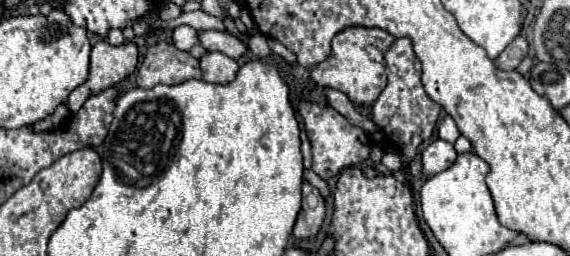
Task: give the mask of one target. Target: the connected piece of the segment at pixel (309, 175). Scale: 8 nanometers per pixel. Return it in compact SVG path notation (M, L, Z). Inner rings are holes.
M312 169L304 170L304 177L306 180L316 187L323 198L327 198L330 195L330 190L326 181L322 180Z

